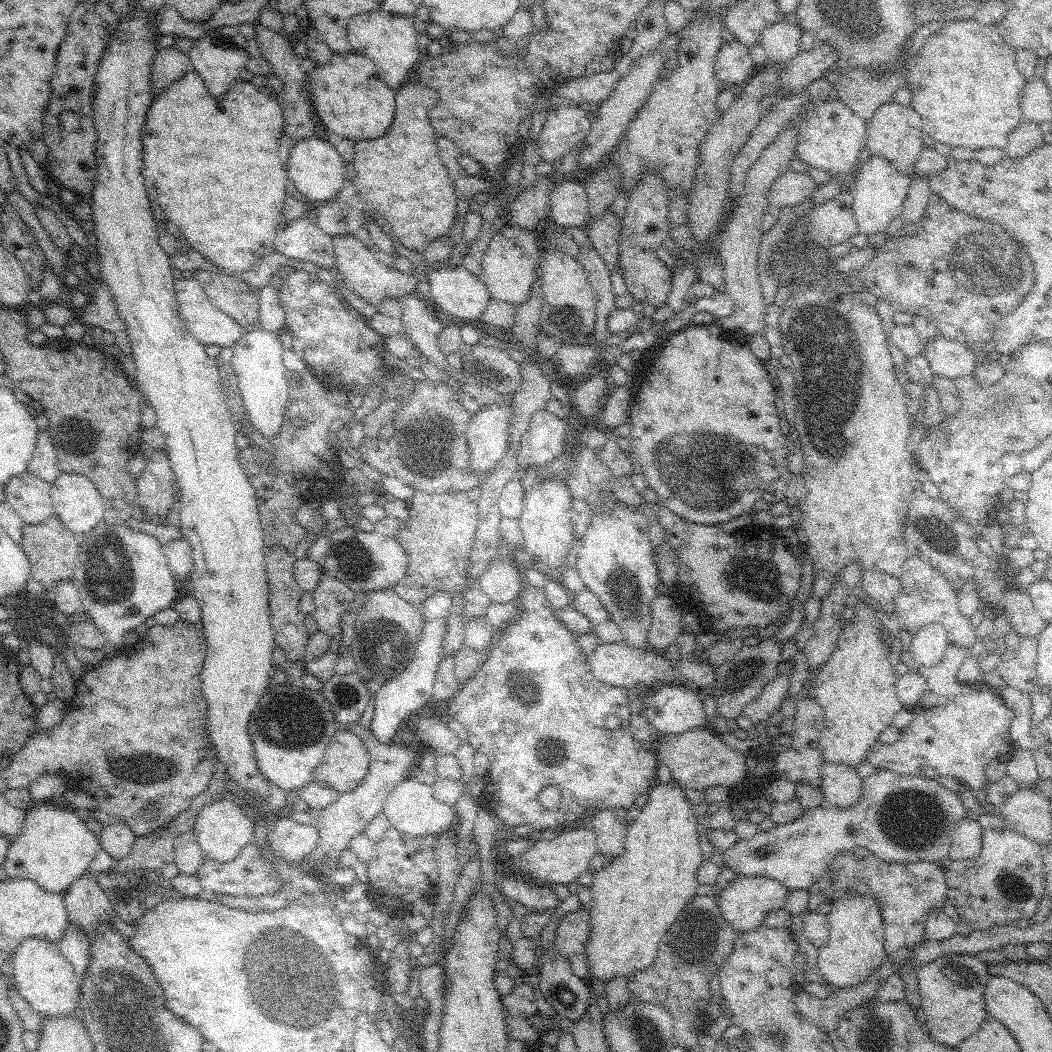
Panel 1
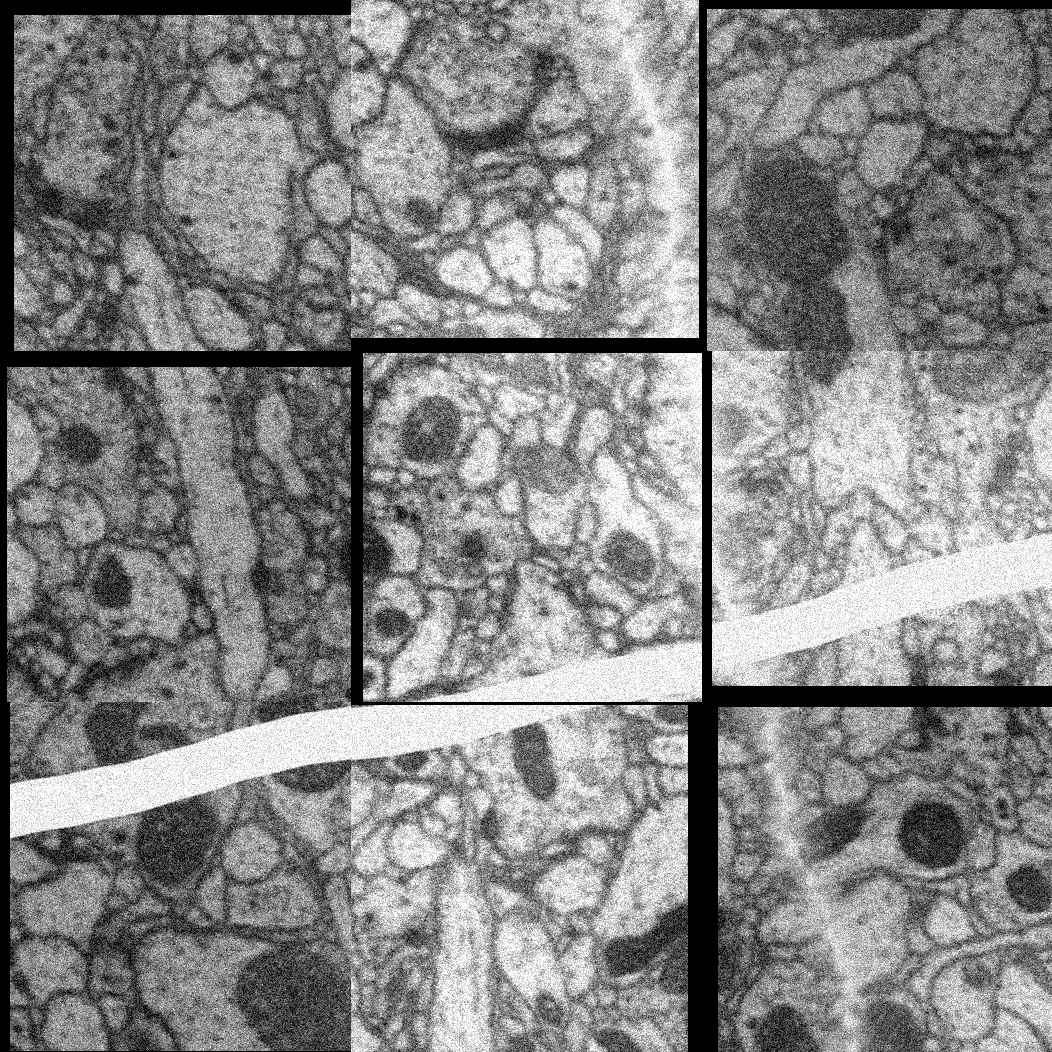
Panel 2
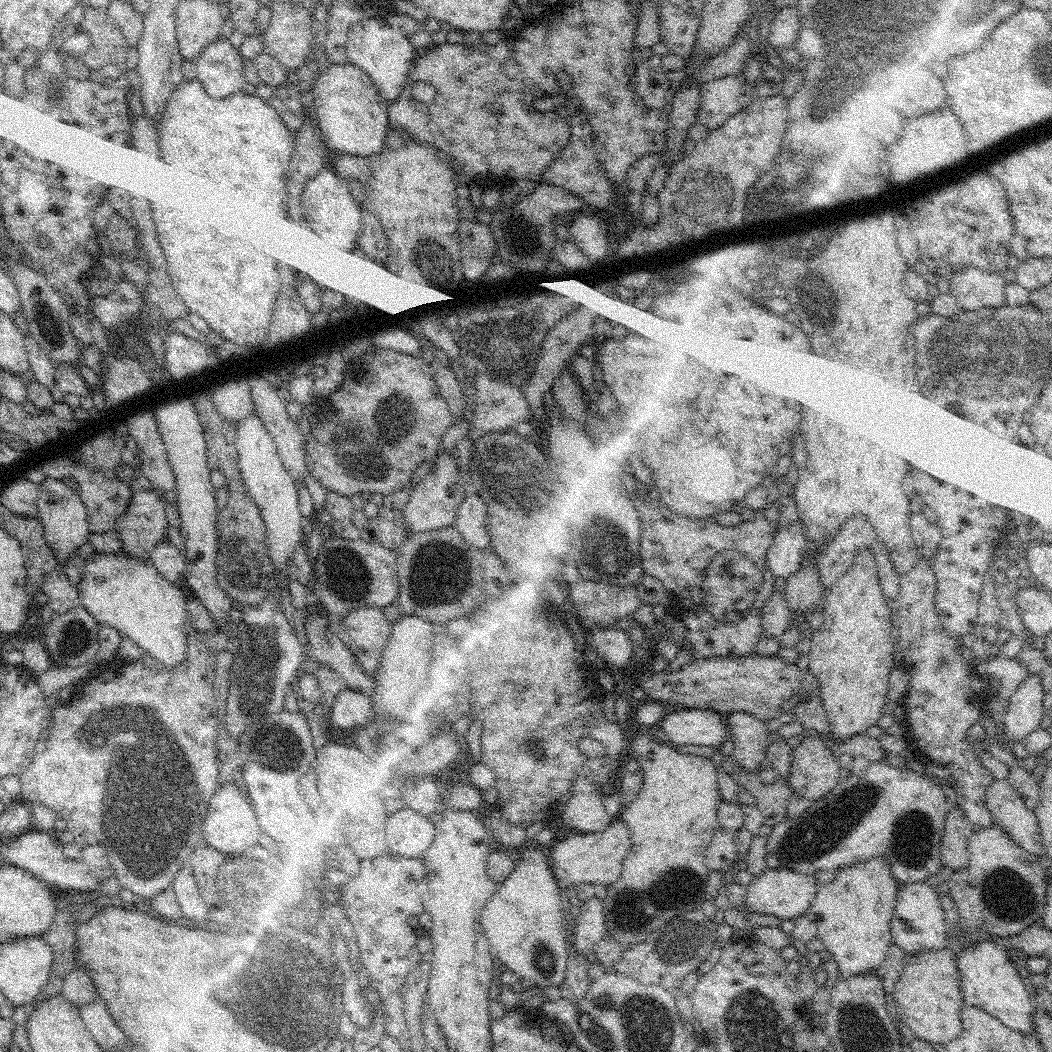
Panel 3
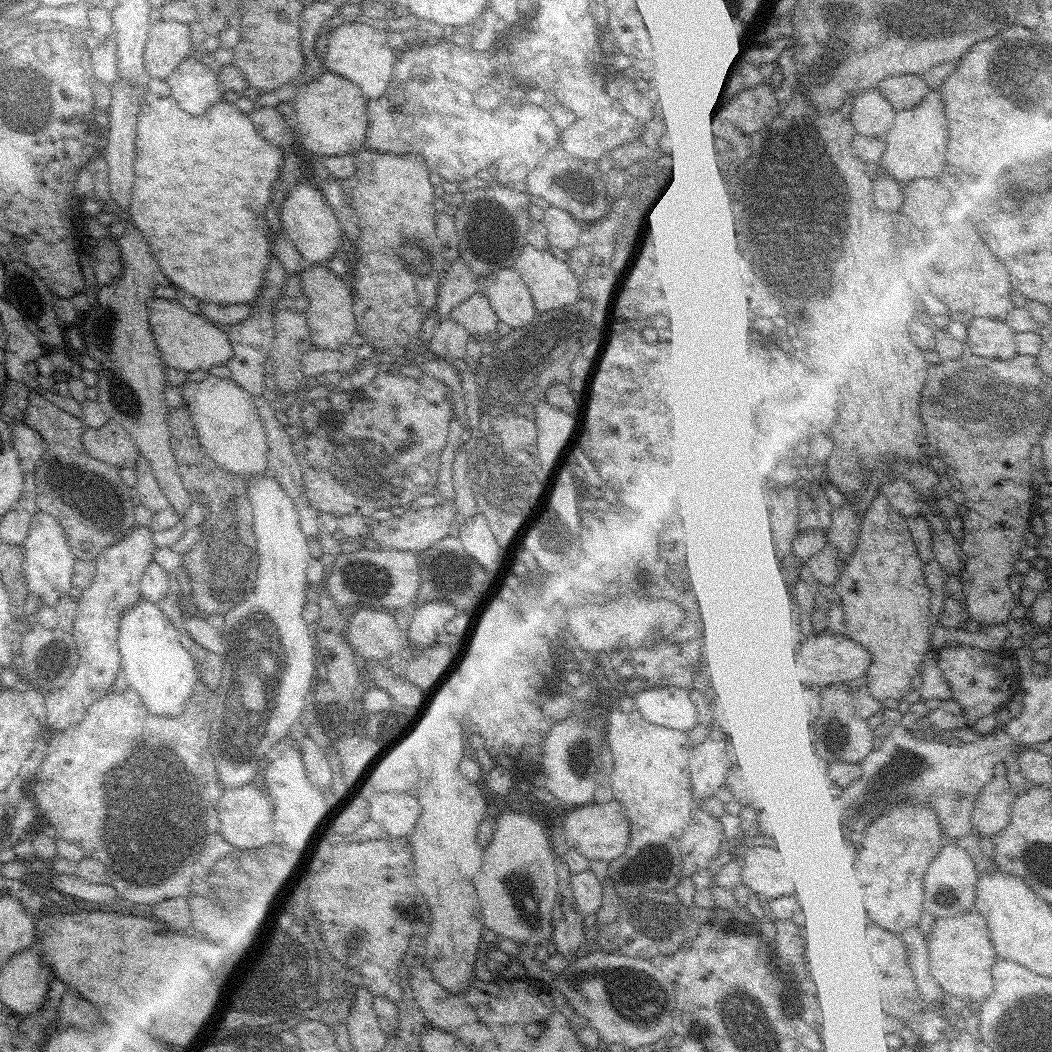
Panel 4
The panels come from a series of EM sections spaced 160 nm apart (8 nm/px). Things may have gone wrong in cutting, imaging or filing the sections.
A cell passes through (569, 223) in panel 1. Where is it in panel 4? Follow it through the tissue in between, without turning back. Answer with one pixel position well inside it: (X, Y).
(563, 231)

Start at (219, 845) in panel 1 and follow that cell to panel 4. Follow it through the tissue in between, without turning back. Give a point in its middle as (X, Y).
(245, 813)

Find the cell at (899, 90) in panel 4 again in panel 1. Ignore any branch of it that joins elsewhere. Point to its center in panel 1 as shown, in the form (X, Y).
(895, 130)

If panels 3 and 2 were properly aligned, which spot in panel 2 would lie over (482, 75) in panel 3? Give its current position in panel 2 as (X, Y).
(475, 40)

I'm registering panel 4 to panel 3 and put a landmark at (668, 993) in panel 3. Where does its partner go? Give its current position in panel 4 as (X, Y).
(659, 975)

